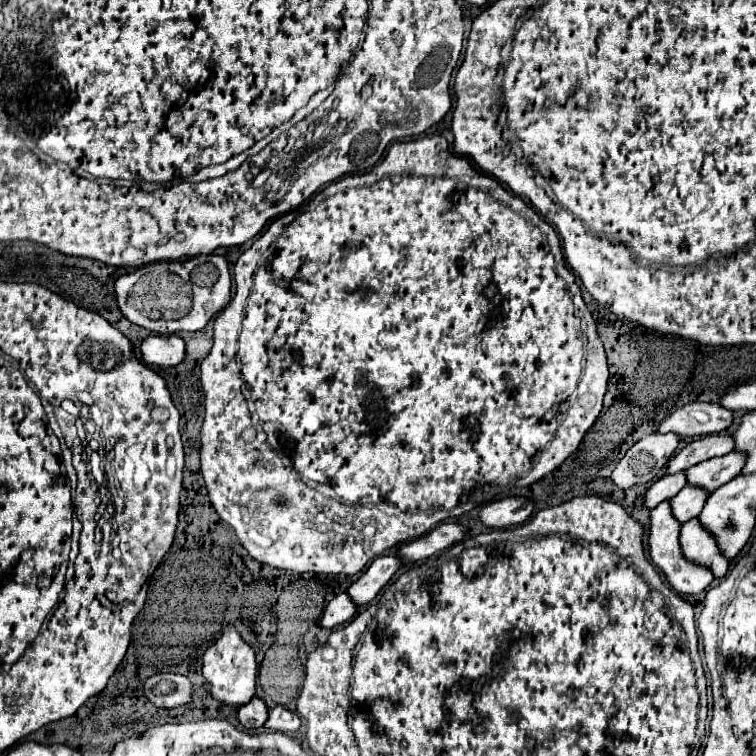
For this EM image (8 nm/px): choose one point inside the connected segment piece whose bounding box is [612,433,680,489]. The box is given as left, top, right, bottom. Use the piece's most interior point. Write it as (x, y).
(645, 461)

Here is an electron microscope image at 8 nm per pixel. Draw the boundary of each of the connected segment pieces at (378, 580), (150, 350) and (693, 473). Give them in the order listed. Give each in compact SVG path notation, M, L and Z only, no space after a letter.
M380 555L380 557L376 557L372 561L372 565L366 569L366 573L350 585L348 595L352 597L352 601L356 605L370 603L402 565L404 565L404 561L398 555Z
M150 335L142 341L142 359L156 367L176 367L184 361L186 345L178 335Z
M730 451L728 455L706 459L704 463L698 463L688 469L688 483L704 487L708 491L718 489L720 485L734 479L744 467L744 455L740 451Z

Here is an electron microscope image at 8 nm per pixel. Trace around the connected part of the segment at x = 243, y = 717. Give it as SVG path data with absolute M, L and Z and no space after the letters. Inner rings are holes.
M254 697L250 703L246 703L238 709L238 719L248 731L260 729L260 727L264 727L264 723L268 719L268 707L262 699Z

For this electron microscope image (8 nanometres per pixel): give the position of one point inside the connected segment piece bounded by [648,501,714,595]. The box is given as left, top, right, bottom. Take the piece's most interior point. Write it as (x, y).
(688, 578)

